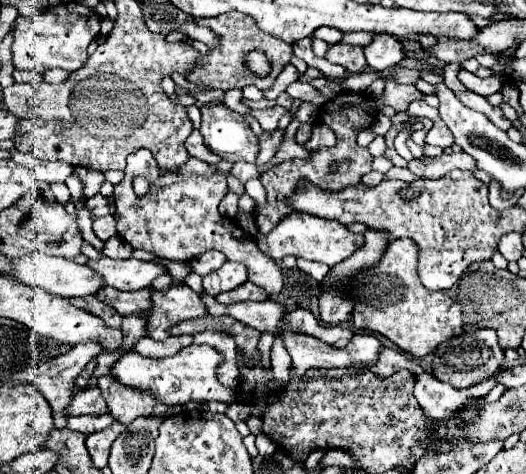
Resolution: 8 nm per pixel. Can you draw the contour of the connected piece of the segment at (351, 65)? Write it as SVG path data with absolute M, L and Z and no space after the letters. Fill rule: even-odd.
M332 45L326 53L326 59L330 63L342 65L348 73L362 73L366 69L364 49L362 47L350 47L350 45Z

